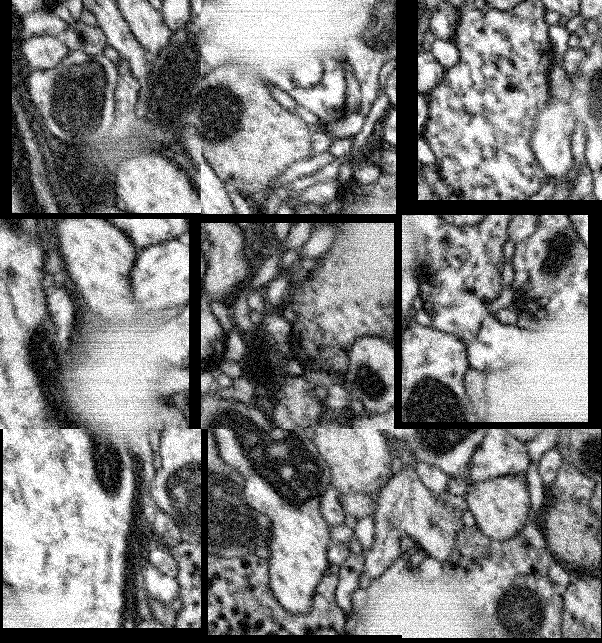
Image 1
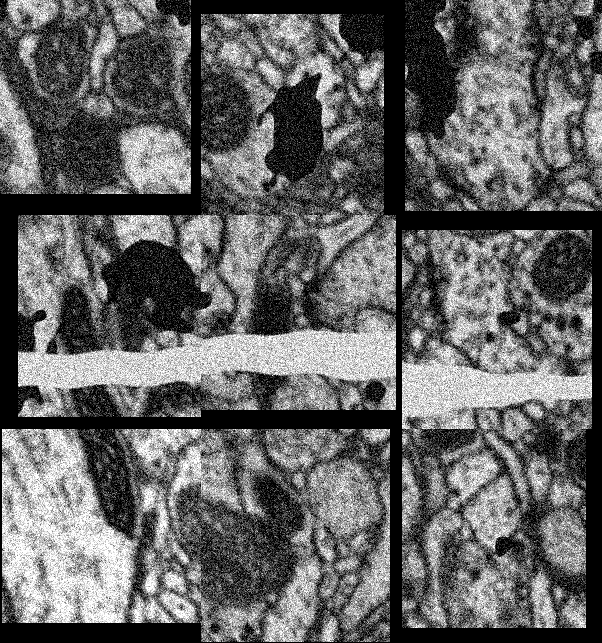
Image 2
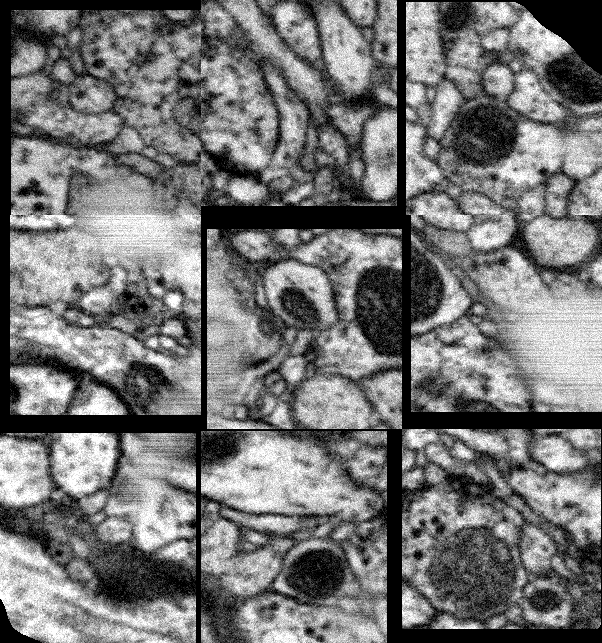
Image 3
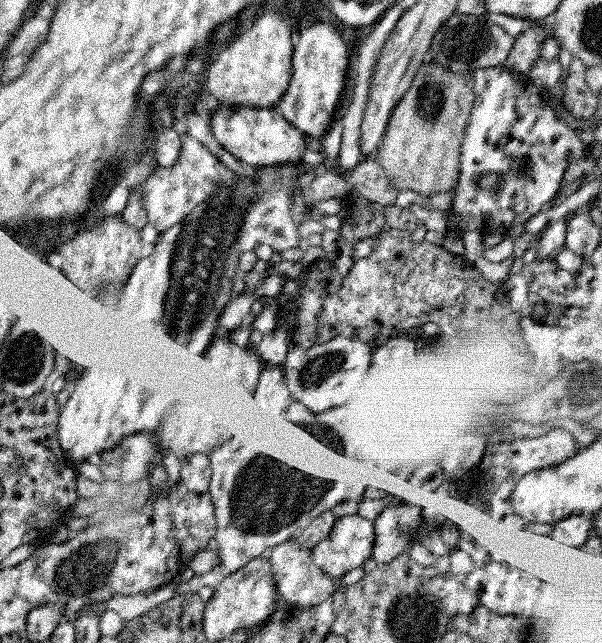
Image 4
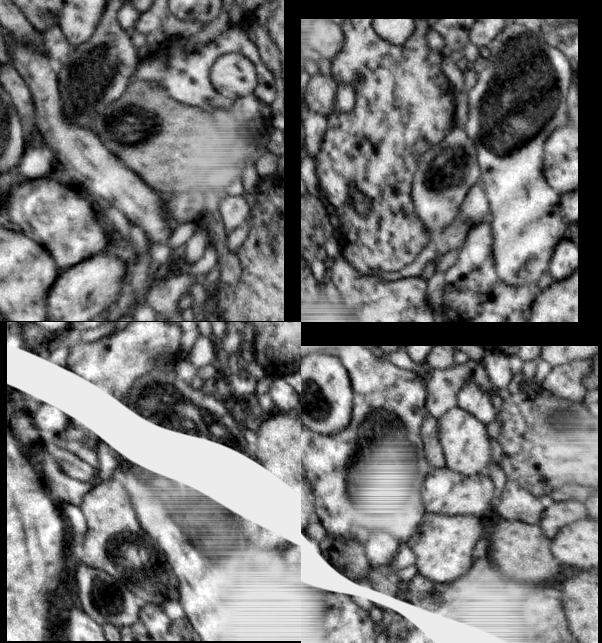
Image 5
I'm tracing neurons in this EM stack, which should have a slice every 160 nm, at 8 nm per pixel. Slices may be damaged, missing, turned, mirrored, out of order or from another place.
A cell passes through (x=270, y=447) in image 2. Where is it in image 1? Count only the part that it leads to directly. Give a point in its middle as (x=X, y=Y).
(x=297, y=407)

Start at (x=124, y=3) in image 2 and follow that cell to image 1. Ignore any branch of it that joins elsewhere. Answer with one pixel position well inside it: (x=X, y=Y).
(x=118, y=32)

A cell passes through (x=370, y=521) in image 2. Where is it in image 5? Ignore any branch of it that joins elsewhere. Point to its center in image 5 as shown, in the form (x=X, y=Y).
(x=296, y=474)

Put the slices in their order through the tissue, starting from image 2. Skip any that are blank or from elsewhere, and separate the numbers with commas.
2, 1, 5, 4, 3

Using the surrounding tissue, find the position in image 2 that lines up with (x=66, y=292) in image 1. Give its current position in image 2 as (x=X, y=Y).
(x=95, y=259)

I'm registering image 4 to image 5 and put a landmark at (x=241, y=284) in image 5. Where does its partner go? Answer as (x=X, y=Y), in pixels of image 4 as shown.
(x=346, y=285)

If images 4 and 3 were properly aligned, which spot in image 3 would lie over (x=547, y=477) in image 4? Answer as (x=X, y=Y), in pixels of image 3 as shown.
(x=333, y=40)

